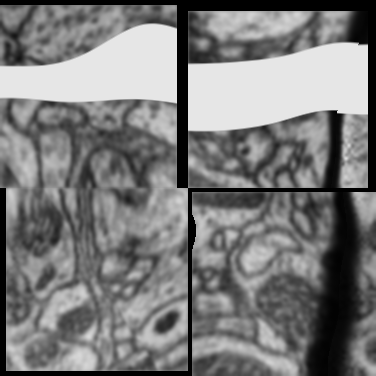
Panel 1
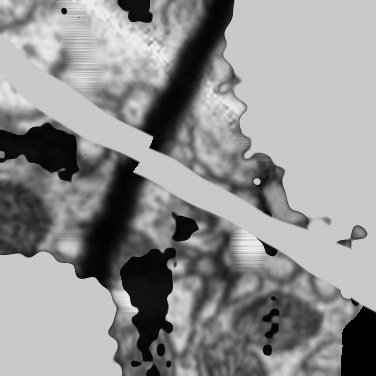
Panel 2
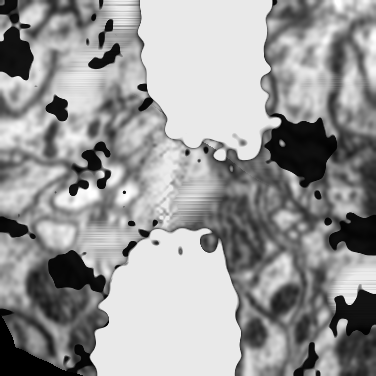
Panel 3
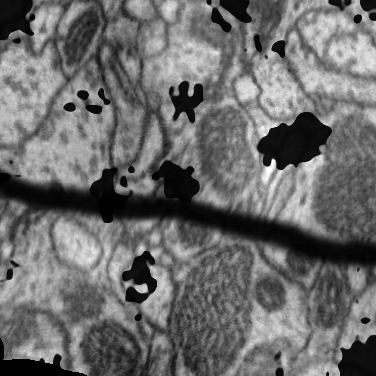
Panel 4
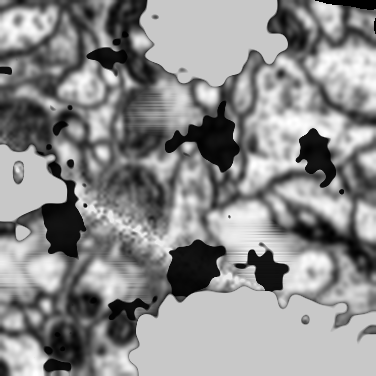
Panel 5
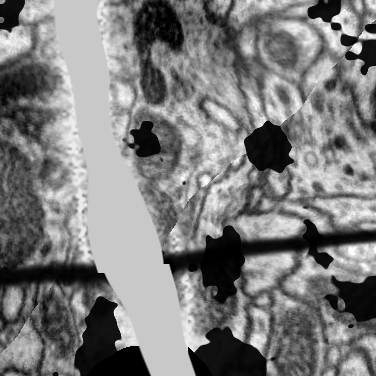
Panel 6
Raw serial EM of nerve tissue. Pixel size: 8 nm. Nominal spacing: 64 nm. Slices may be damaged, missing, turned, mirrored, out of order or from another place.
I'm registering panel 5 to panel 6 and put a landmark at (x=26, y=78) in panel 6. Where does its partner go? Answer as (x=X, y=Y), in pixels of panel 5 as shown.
(x=54, y=50)

